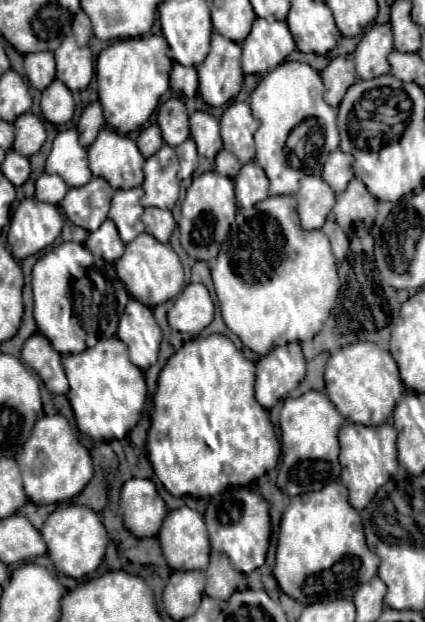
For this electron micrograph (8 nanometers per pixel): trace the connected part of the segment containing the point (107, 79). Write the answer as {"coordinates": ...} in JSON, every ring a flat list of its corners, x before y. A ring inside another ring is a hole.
{"coordinates":[[163,35,125,38,107,46,97,56,97,88,99,102,105,110,105,120,121,134,143,126,157,108,159,98,169,90,169,72,173,60,169,58,169,44]]}

